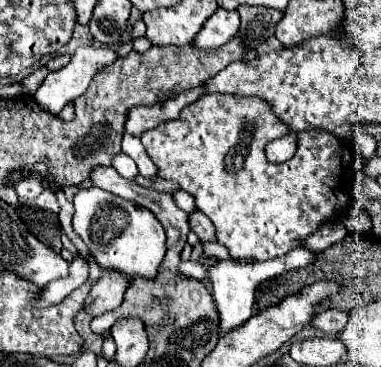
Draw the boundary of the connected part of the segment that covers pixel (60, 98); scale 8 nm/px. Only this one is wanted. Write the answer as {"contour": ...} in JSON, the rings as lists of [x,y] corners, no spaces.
{"contour":[[[80,47],[80,49],[72,55],[72,61],[70,61],[64,69],[60,69],[60,71],[56,71],[56,73],[48,73],[48,77],[44,79],[44,83],[42,83],[40,89],[36,91],[34,99],[38,101],[38,105],[40,105],[42,109],[48,109],[50,113],[58,115],[58,113],[66,107],[66,103],[74,101],[76,97],[80,97],[80,95],[88,89],[92,77],[94,77],[102,67],[112,65],[116,59],[118,59],[116,51],[112,51],[112,49],[108,49],[108,47],[104,47],[104,49],[102,49],[102,47]]]}

